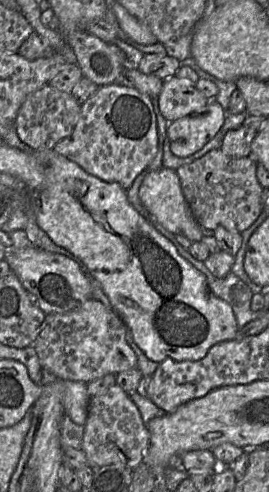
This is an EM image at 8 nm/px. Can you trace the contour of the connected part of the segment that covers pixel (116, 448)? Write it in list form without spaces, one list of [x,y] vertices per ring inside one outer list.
[[[118,384],[91,398],[81,448],[90,466],[100,468],[114,464],[134,470],[143,462],[148,445],[147,426],[130,395]]]

